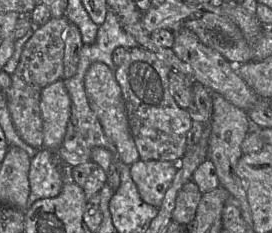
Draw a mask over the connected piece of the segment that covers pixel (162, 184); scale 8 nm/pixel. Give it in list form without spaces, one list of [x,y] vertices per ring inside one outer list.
[[[139,159],[130,165],[130,175],[141,199],[156,208],[161,206],[177,170],[178,163],[171,161]]]

